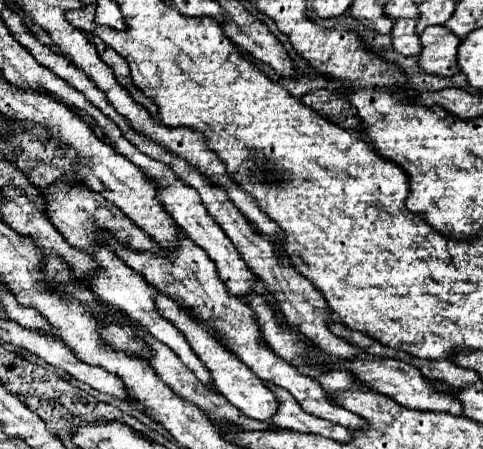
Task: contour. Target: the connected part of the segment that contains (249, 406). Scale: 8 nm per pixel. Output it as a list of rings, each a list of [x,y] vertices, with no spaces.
[[[159,294],[159,296],[157,296],[157,308],[159,308],[159,312],[161,312],[165,318],[169,318],[169,322],[173,322],[173,324],[185,334],[185,338],[189,340],[189,344],[191,344],[191,348],[195,350],[195,354],[197,354],[197,356],[203,360],[203,364],[211,370],[211,376],[213,376],[213,380],[215,380],[215,388],[217,388],[233,406],[237,406],[243,414],[247,414],[249,418],[269,422],[271,416],[277,412],[277,406],[279,406],[277,396],[273,394],[273,390],[267,388],[267,384],[261,382],[261,378],[257,378],[235,354],[231,354],[229,350],[225,350],[225,346],[223,346],[213,334],[209,334],[209,330],[205,330],[197,320],[193,320],[185,310],[177,308],[175,302],[169,300],[165,294]]]

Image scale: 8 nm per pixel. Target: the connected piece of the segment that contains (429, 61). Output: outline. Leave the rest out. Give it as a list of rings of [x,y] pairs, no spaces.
[[[427,26],[421,34],[423,50],[419,54],[419,68],[425,74],[453,76],[459,72],[457,66],[457,46],[459,38],[445,26]]]

